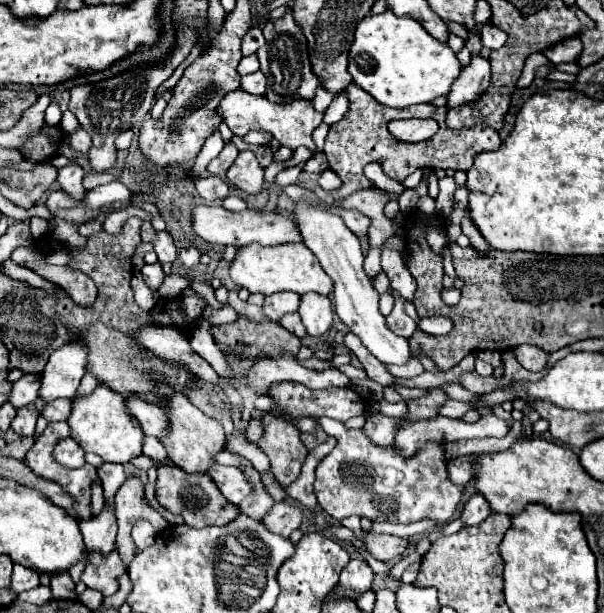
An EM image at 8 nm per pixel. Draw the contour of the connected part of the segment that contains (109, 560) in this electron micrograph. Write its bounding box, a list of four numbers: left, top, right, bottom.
[81,551,127,597]

